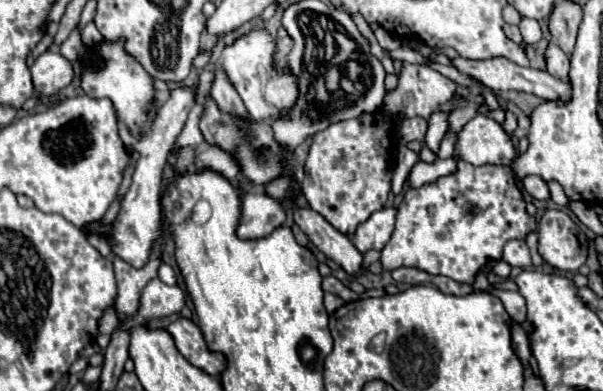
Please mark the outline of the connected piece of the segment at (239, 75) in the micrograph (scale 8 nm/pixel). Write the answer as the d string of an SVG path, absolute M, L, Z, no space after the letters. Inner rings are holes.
M252 30L250 34L236 40L232 46L226 46L222 52L222 68L230 80L230 84L240 94L242 102L246 104L248 112L258 114L282 114L294 106L298 96L298 84L294 82L294 76L284 70L276 68L272 64L274 54L274 42L272 36L264 30Z

